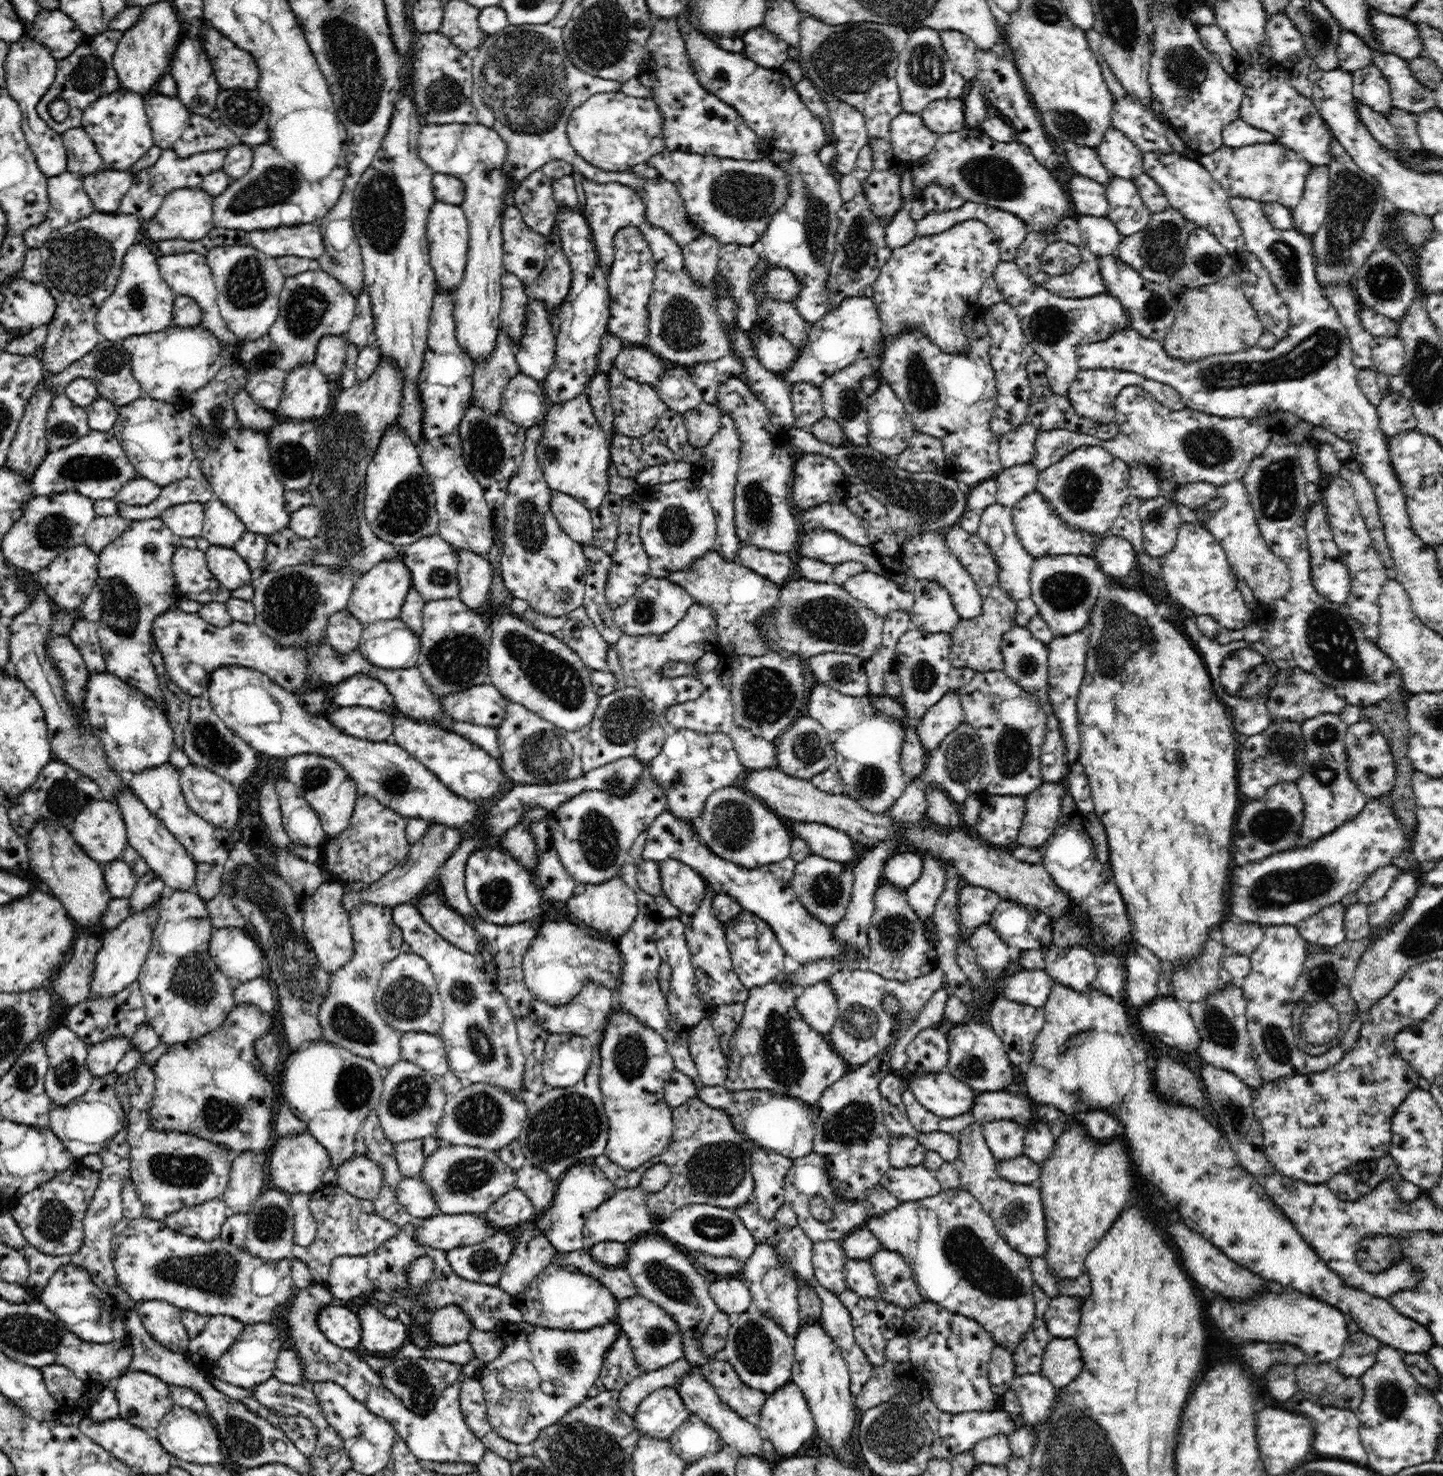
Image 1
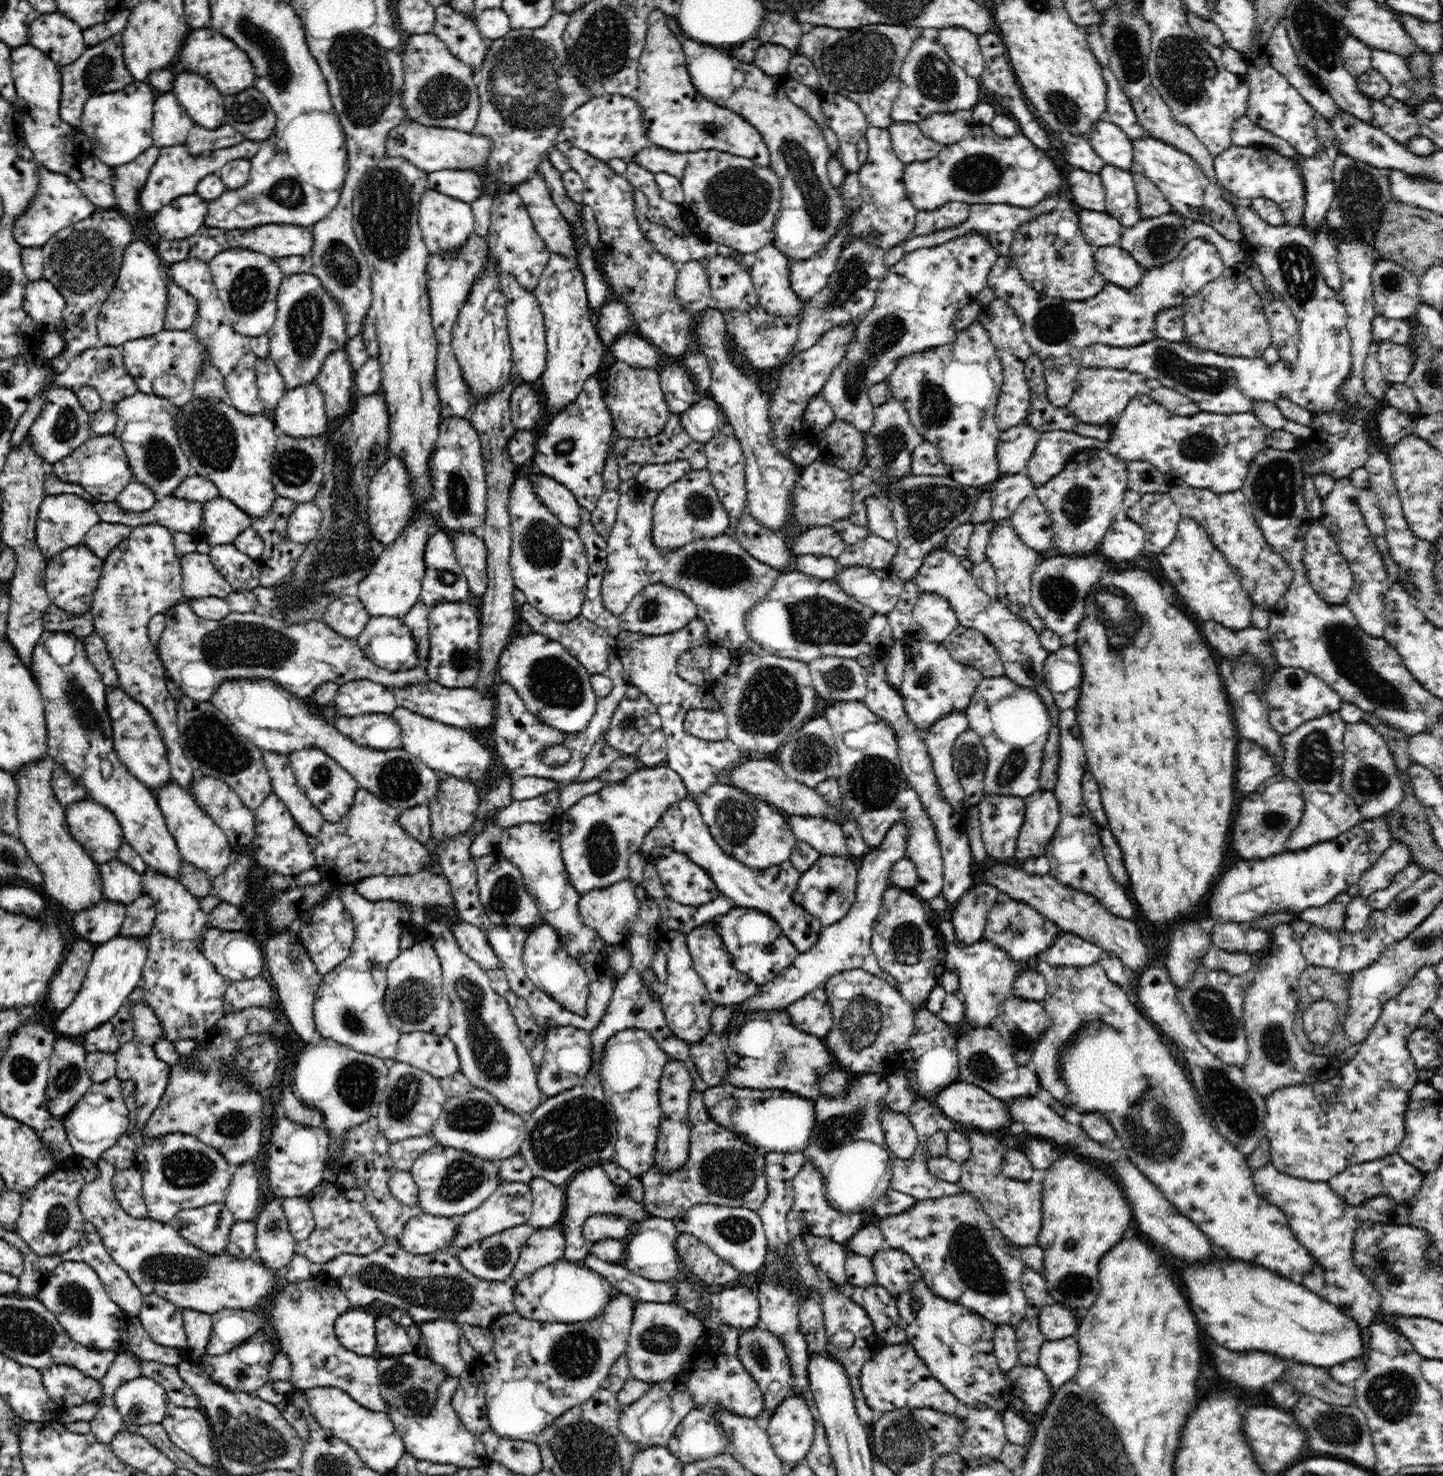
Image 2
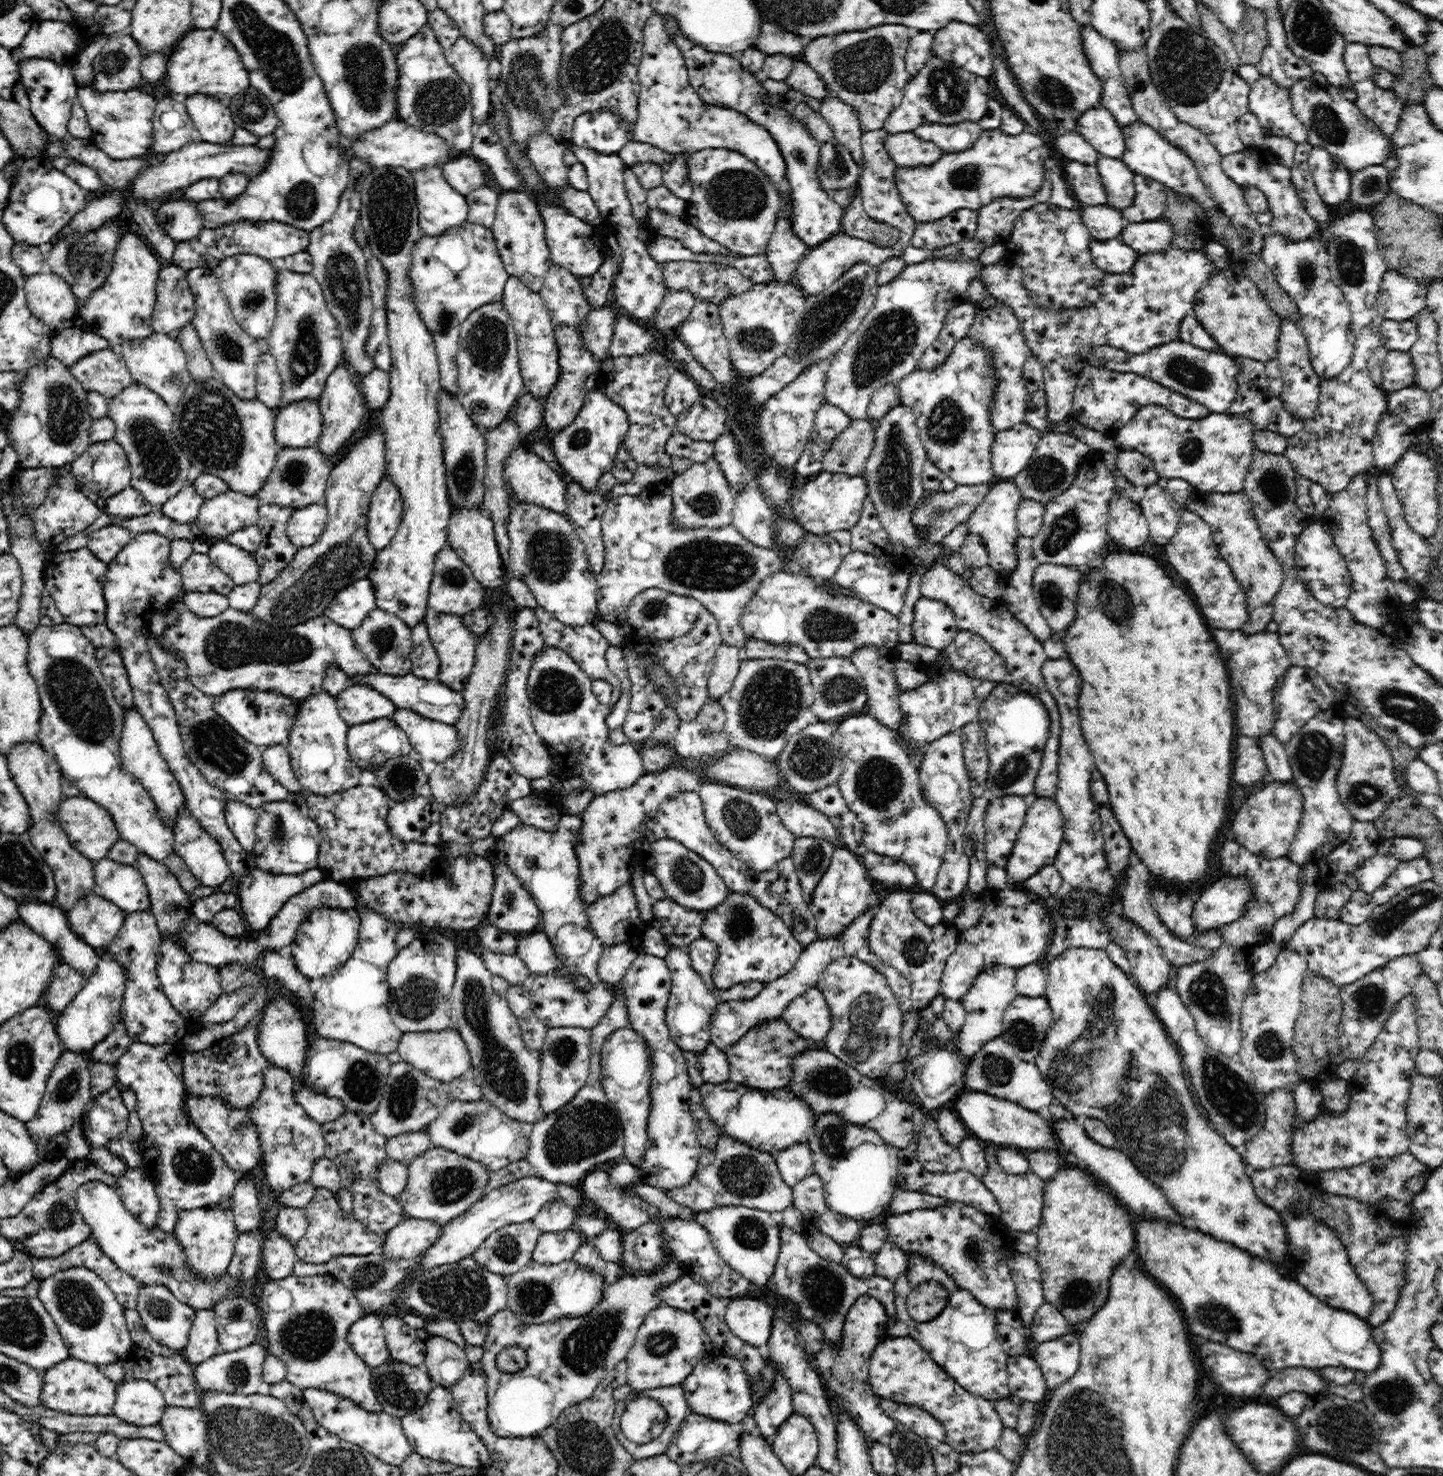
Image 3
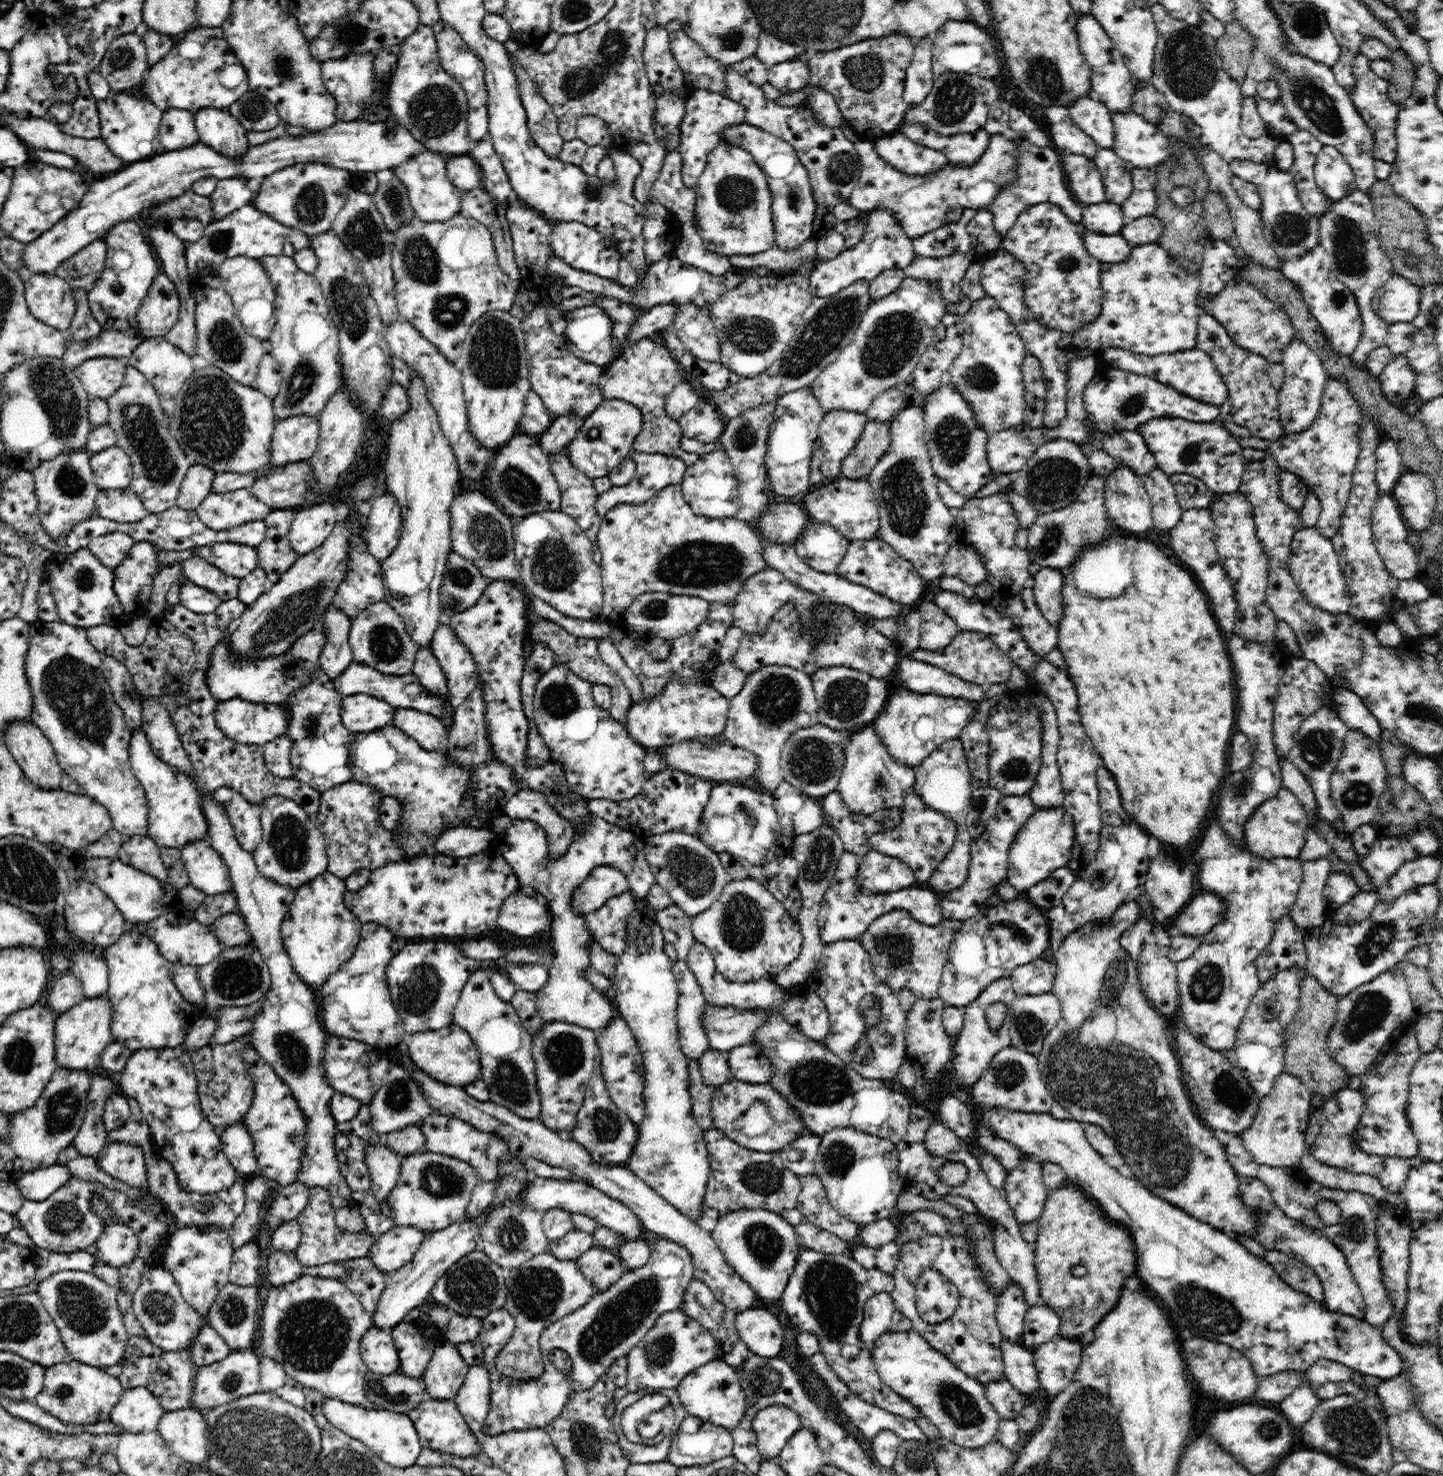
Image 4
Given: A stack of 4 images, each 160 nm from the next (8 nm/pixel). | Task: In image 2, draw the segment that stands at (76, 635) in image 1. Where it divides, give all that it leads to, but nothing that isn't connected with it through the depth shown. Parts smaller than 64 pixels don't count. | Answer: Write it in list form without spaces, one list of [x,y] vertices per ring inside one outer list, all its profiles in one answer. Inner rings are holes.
[[[96,631],[90,633],[88,636],[82,638],[84,643],[87,657],[89,661],[96,667],[96,670],[99,671],[101,676],[101,681],[109,687],[120,687],[118,675],[106,648],[103,638],[100,638]]]

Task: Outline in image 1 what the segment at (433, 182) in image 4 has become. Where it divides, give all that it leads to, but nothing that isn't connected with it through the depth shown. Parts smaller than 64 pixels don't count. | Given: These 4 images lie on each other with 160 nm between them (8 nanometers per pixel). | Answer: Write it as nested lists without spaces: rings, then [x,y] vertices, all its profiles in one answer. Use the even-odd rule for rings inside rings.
[[[434,202],[428,212],[426,228],[429,243],[429,258],[432,269],[434,269],[437,290],[455,293],[456,288],[458,288],[463,280],[470,240],[468,219],[463,211],[463,207],[460,204]]]

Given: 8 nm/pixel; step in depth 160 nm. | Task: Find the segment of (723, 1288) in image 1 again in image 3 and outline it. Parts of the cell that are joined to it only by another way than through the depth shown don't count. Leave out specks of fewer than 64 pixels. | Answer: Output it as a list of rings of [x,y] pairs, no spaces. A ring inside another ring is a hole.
[[[748,1296],[734,1297],[727,1304],[725,1319],[729,1330],[744,1343],[761,1350],[772,1336],[772,1306]]]

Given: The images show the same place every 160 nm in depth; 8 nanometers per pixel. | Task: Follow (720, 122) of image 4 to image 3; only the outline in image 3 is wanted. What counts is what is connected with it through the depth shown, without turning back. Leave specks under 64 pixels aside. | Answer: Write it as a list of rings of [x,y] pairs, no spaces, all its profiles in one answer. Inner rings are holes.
[[[682,152],[672,158],[672,162],[661,165],[662,182],[670,192],[682,200],[688,200],[692,194],[692,185],[689,181],[689,170],[685,158],[690,152]]]

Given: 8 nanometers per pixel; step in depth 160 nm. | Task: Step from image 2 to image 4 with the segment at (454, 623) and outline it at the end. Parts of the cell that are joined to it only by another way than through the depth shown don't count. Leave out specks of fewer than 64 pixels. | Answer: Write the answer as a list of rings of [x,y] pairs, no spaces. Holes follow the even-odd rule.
[[[445,618],[436,627],[429,647],[446,675],[449,696],[454,700],[454,705],[459,705],[469,697],[479,681],[472,653],[466,649]]]

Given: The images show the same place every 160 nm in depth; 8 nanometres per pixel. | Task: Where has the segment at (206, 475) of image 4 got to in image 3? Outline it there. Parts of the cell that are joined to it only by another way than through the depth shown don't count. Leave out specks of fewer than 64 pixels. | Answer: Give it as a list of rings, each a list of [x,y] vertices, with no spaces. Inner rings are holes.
[[[193,481],[187,482],[176,496],[169,498],[161,507],[166,517],[182,524],[197,520],[202,503],[205,501],[195,490]]]

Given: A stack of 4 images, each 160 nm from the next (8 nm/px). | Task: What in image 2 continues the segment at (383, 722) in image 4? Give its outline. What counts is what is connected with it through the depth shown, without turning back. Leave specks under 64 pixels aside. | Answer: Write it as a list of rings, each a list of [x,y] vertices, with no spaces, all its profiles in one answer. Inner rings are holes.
[[[355,680],[339,685],[332,701],[336,714],[353,718],[356,716],[391,714],[397,702],[392,688],[369,680]]]

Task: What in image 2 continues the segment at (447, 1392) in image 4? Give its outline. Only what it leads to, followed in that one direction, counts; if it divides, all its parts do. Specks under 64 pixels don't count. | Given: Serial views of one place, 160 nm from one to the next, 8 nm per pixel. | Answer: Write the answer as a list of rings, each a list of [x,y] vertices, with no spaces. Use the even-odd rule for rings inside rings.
[[[437,1318],[419,1324],[426,1342],[427,1357],[442,1365],[450,1377],[459,1377],[471,1366],[462,1358],[459,1342],[463,1336],[460,1324],[445,1318]]]

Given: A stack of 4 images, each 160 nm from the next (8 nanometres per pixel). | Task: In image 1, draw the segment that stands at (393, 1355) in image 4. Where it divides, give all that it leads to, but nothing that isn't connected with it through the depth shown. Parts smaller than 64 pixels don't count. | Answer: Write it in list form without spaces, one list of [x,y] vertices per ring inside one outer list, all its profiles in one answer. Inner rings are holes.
[[[344,1303],[320,1310],[317,1321],[320,1322],[320,1331],[324,1332],[324,1337],[340,1348],[353,1350],[361,1344],[362,1327],[358,1315]]]

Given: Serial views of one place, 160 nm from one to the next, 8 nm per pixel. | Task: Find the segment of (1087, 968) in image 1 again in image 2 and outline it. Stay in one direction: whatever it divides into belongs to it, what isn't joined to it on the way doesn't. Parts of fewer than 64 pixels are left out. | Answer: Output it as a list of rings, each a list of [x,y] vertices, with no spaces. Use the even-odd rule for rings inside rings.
[[[1058,930],[1056,940],[1042,953],[1041,959],[1052,966],[1084,968],[1099,962],[1103,949],[1072,932]]]

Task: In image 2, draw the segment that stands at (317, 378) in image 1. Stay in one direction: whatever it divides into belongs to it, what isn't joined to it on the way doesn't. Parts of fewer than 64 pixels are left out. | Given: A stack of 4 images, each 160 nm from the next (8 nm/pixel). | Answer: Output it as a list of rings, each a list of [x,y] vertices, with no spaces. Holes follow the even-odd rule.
[[[316,383],[286,390],[270,415],[278,433],[289,437],[323,438],[329,422],[324,395]]]

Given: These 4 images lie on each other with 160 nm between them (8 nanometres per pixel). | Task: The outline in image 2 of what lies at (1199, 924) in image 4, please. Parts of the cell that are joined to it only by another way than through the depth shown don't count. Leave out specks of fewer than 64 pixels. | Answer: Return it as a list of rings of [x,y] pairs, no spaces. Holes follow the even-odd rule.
[[[1379,816],[1364,819],[1330,842],[1320,842],[1316,846],[1310,846],[1308,850],[1285,851],[1278,856],[1260,861],[1240,860],[1214,884],[1207,912],[1217,922],[1249,924],[1258,918],[1268,916],[1268,914],[1276,914],[1280,910],[1289,910],[1298,916],[1302,910],[1324,906],[1336,898],[1337,894],[1347,891],[1350,884],[1356,884],[1360,880],[1360,876],[1368,868],[1372,868],[1380,860],[1382,854],[1391,848],[1393,839],[1388,821],[1384,819],[1384,816]]]

